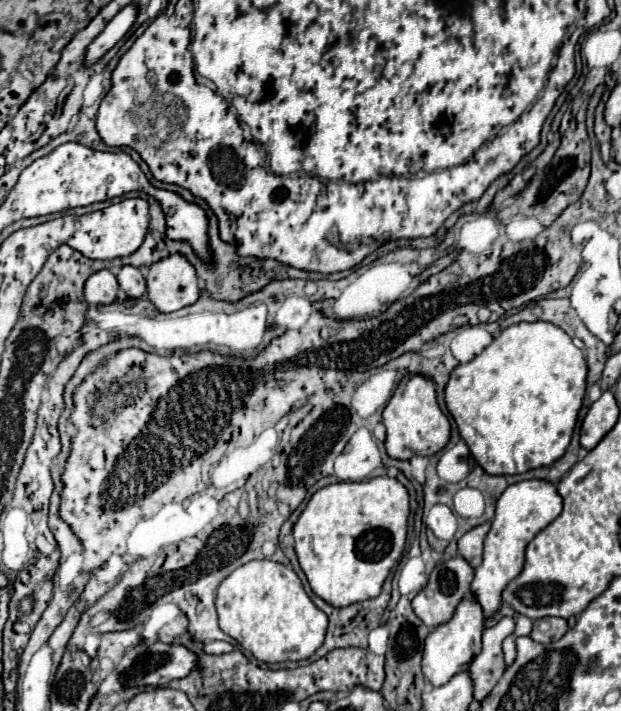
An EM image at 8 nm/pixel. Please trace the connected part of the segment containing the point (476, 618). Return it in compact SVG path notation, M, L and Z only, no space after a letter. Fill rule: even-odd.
M466 594L460 604L456 606L452 618L444 624L438 624L426 638L424 656L422 656L422 670L424 676L434 684L446 684L454 674L468 670L470 662L482 650L482 632L484 632L484 614L482 606L478 604L474 594Z

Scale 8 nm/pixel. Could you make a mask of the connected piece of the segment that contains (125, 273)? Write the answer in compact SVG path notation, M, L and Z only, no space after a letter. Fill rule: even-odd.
M122 266L120 274L118 274L118 282L128 298L140 298L146 294L146 280L144 280L140 268L136 268L136 266Z

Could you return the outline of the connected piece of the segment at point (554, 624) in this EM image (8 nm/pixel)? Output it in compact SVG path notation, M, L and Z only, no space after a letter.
M542 618L534 622L530 638L540 644L550 644L554 640L560 640L566 632L568 632L568 622L564 618Z

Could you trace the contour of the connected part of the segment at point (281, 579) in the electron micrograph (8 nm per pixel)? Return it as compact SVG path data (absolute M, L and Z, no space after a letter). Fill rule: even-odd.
M252 560L236 568L216 594L220 628L262 662L310 658L324 642L328 618L308 598L292 568L272 560Z

